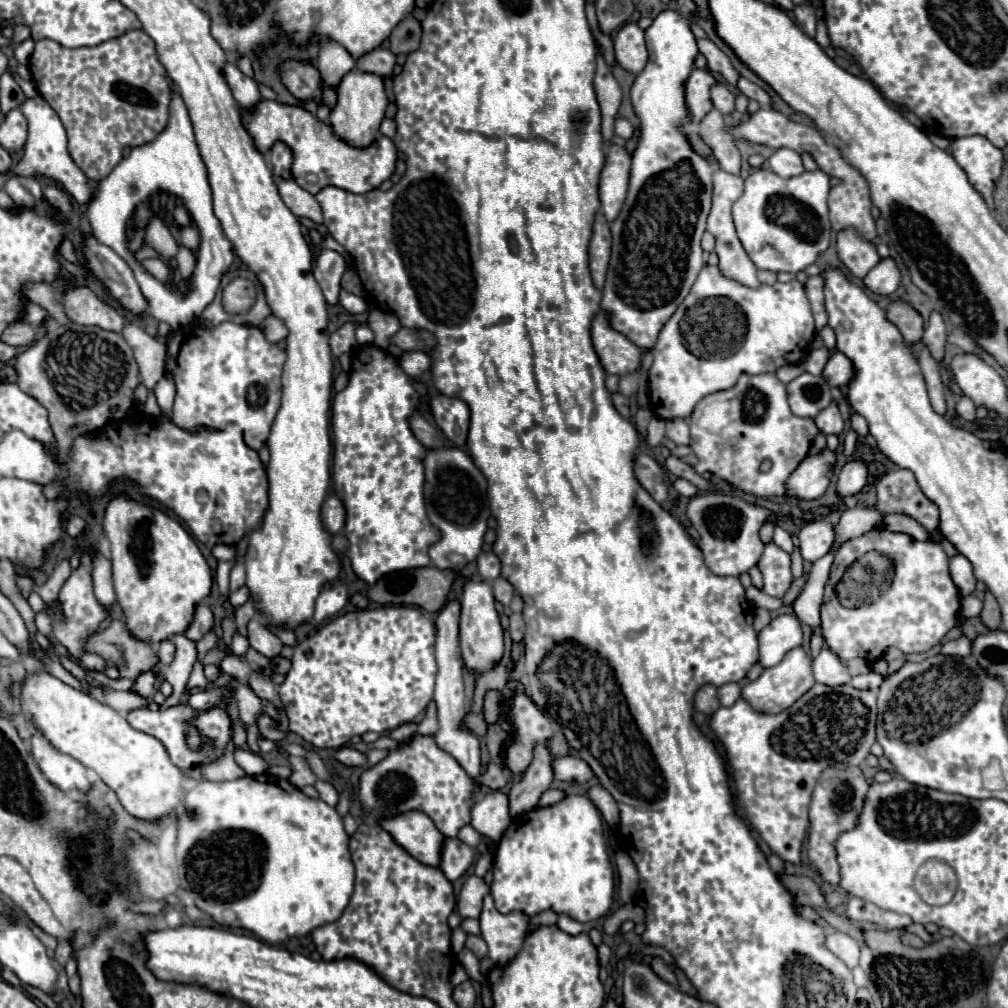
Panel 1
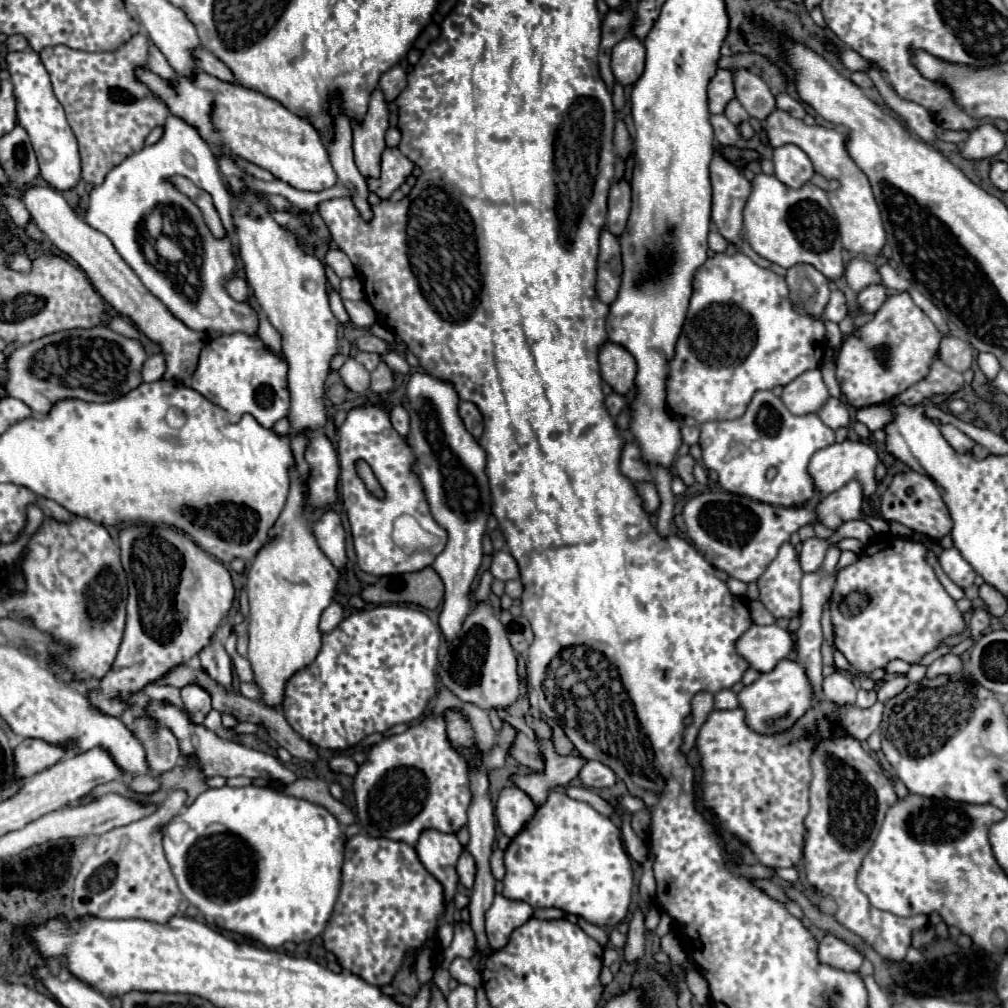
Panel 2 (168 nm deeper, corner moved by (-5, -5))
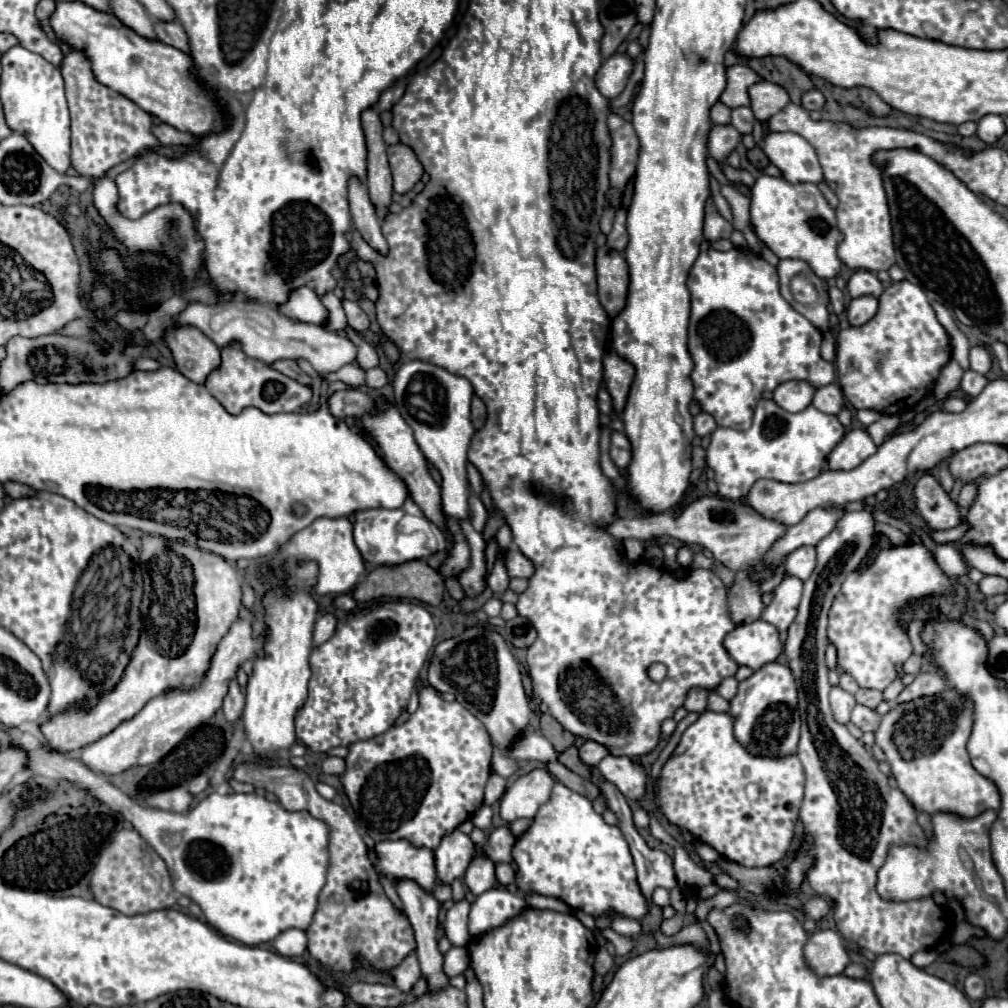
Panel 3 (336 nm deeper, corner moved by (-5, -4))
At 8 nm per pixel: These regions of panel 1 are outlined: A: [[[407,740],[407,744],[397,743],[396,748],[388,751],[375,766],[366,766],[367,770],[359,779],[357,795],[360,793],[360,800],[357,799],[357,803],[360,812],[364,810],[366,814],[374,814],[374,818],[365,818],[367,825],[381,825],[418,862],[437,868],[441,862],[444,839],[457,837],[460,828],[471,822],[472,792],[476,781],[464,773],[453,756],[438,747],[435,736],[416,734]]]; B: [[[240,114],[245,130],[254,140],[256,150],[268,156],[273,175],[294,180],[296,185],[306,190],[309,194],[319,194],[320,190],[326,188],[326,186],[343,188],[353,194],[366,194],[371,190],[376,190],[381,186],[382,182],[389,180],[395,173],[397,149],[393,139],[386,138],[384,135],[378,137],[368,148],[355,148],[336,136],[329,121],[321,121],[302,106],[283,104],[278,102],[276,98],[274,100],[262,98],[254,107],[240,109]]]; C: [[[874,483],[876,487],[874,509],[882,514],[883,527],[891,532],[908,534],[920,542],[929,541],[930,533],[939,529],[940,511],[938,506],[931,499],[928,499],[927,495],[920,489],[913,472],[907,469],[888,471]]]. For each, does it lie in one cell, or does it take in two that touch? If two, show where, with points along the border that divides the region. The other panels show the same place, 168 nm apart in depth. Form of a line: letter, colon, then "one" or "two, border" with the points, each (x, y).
A: two, border (379, 824), (382, 819), (393, 817), (400, 813), (411, 810), (423, 811), (445, 837)
B: two, border (268, 155), (279, 140), (283, 143), (291, 152), (291, 178)
C: two, border (883, 517), (887, 513), (904, 513), (915, 519), (929, 533)

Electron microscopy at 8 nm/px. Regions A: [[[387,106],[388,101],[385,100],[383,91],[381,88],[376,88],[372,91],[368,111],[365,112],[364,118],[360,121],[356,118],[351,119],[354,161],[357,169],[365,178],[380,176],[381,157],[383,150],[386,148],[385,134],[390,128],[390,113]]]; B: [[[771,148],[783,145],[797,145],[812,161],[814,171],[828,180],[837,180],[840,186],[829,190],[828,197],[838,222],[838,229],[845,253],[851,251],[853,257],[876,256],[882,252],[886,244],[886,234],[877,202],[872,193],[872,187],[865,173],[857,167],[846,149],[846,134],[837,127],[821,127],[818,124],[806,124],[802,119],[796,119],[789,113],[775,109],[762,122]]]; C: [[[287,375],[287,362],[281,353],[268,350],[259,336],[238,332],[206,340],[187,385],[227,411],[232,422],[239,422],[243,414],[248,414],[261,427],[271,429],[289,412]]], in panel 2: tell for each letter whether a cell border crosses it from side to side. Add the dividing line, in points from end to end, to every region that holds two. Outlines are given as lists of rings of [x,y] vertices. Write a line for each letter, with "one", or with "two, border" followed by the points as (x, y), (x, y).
A: one
B: one
C: one

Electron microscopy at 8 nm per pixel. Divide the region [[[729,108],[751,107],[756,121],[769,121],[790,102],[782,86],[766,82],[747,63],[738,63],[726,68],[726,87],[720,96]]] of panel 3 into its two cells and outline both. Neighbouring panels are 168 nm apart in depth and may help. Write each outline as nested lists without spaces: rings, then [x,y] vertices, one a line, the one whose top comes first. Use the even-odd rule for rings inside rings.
[[[738,63],[726,68],[726,87],[720,96],[729,108],[750,107],[749,87],[762,81],[761,76],[747,63]]]
[[[762,81],[749,87],[750,107],[756,121],[769,121],[790,102],[790,97],[782,86],[773,82]]]

